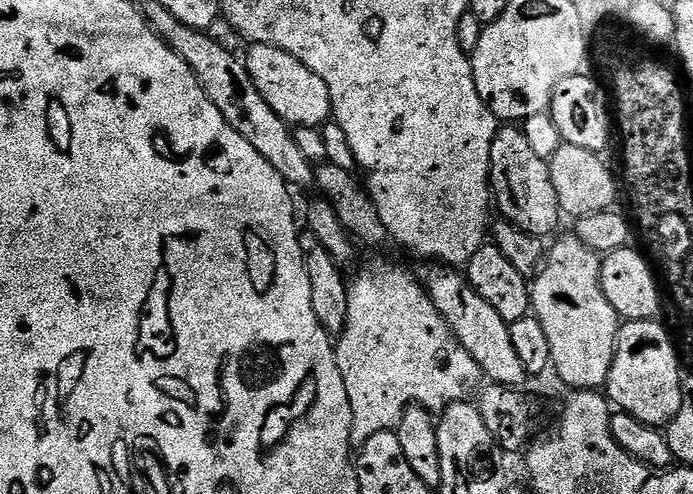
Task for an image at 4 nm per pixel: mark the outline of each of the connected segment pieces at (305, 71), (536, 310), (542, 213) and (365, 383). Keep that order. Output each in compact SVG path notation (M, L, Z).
M254 44L247 52L248 56L243 57L243 62L250 78L278 118L296 128L320 128L329 123L332 116L330 90L326 90L326 82L322 82L314 70L302 66L294 54L286 54L286 50L275 48L273 44Z
M574 234L564 236L546 252L546 263L531 281L531 311L542 322L546 338L550 342L552 368L560 375L560 380L572 390L600 390L607 385L610 366L616 353L616 336L620 333L620 315L606 302L606 294L600 281L601 257L591 252Z
M500 126L490 146L490 170L492 171L492 195L495 207L507 223L518 226L532 236L548 238L562 221L558 194L554 194L554 182L550 178L549 161L538 158L523 127Z
M372 264L369 268L364 268L356 277L351 277L348 284L348 309L346 310L346 326L343 332L339 333L338 339L334 344L336 350L336 361L338 370L344 379L346 394L350 398L350 410L352 411L352 442L359 446L367 442L374 434L385 430L395 430L402 422L402 414L408 408L419 406L428 409L433 414L439 414L450 404L458 404L469 399L468 396L477 391L482 384L482 373L478 362L470 358L470 354L458 341L456 335L450 330L450 326L442 318L442 314L434 306L434 302L424 290L424 285L419 279L416 280L404 268L395 268L392 264Z

